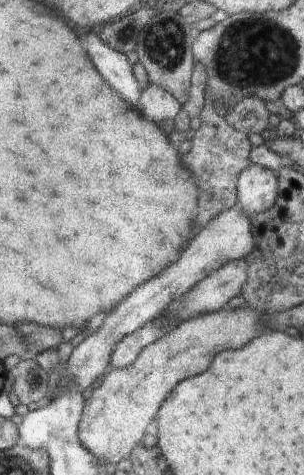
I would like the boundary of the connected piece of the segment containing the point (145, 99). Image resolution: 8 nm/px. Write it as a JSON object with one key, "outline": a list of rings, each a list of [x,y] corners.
{"outline":[[[149,84],[142,89],[138,102],[144,117],[155,121],[156,124],[175,119],[182,108],[182,105],[170,92],[166,92],[155,84]]]}

